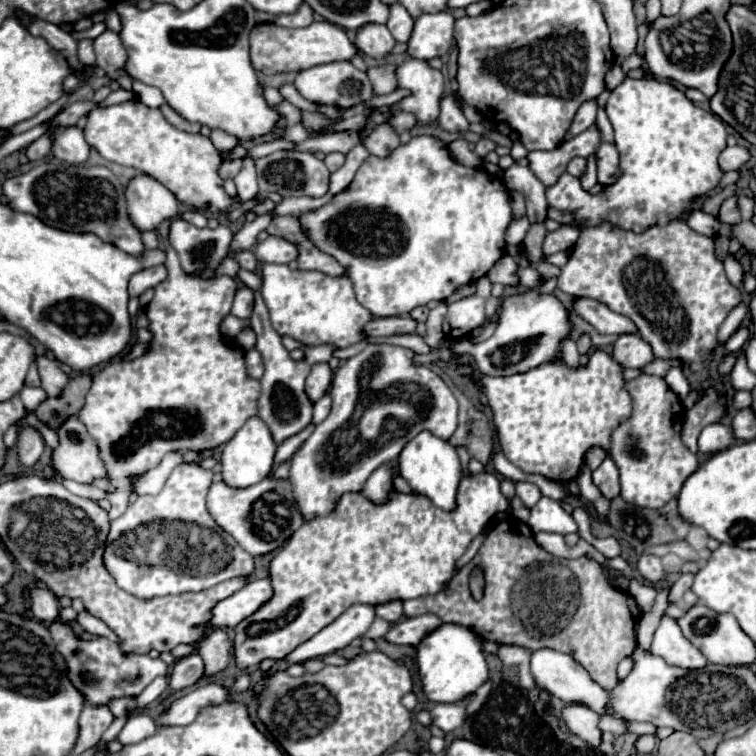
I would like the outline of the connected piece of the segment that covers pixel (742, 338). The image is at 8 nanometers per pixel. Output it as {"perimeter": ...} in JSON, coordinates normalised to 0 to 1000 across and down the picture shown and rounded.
{"perimeter":[[[979,431],[979,434],[966,444],[966,450],[960,452],[960,466],[976,466],[976,463],[981,463],[984,455],[989,452],[989,447],[992,447],[989,431]]]}

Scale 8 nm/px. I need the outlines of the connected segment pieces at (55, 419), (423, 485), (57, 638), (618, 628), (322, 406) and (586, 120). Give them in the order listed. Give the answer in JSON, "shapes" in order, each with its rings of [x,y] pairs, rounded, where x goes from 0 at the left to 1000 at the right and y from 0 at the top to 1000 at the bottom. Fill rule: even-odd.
{"shapes":[[[[116,495],[98,497],[77,526],[63,526],[48,540],[50,556],[63,561],[69,569],[77,569],[82,558],[103,548],[103,542],[111,537],[111,524],[116,521],[119,508],[122,508],[122,500]]],[[[558,571],[553,574],[553,579],[548,579],[548,585],[542,585],[542,590],[537,590],[537,595],[532,595],[526,611],[532,616],[532,632],[542,640],[548,651],[563,656],[574,669],[590,677],[603,675],[603,651],[611,635],[611,619],[601,590],[585,585],[582,579],[574,579],[571,574]]],[[[71,823],[66,828],[71,852],[77,862],[87,870],[90,878],[90,897],[114,918],[119,931],[143,931],[153,921],[183,921],[206,894],[220,894],[222,881],[212,870],[198,870],[188,865],[159,865],[156,852],[146,849],[143,844],[124,844],[124,847],[106,847],[95,839],[93,828],[85,823]]],[[[669,683],[669,688],[661,688],[643,706],[632,733],[601,759],[590,783],[582,780],[579,786],[534,796],[534,815],[556,815],[563,810],[579,812],[587,823],[616,828],[638,847],[683,852],[696,860],[730,857],[754,865],[778,886],[780,897],[802,913],[817,899],[817,876],[841,857],[841,831],[847,820],[847,804],[839,791],[810,778],[799,767],[791,743],[775,735],[762,741],[728,735],[709,720],[698,693],[680,683]],[[627,751],[638,751],[640,762],[643,788],[635,796],[624,791],[619,778],[622,757]],[[680,825],[690,828],[693,836],[680,836]]],[[[429,521],[418,534],[415,534],[415,561],[423,561],[434,548],[437,548],[437,537],[439,537],[439,526],[434,521]]],[[[775,132],[775,135],[765,143],[765,148],[762,148],[759,161],[757,161],[754,172],[751,172],[749,185],[754,185],[754,183],[759,183],[762,177],[778,172],[778,169],[786,164],[786,159],[788,159],[788,146],[791,146],[788,132]]]]}

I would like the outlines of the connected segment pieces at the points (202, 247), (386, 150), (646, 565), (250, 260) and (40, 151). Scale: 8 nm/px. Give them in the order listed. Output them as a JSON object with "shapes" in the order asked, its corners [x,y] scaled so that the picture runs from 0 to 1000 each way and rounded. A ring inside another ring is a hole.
{"shapes":[[[[233,288],[225,299],[225,323],[235,333],[238,352],[243,357],[243,362],[262,365],[267,370],[280,370],[286,365],[286,354],[294,349],[296,341],[304,339],[307,315],[310,315],[307,304],[296,296],[291,296],[288,302],[280,304],[280,302],[259,302],[251,294],[246,294],[241,288]]],[[[513,164],[497,167],[497,172],[481,188],[481,193],[500,209],[511,209],[521,196],[526,196],[526,190],[529,190],[526,177],[519,175]]],[[[849,733],[844,741],[844,757],[862,772],[870,772],[878,765],[878,754],[873,738],[865,733]]],[[[317,331],[317,333],[310,336],[310,341],[315,344],[317,354],[323,354],[323,357],[339,357],[341,347],[339,347],[339,339],[331,331]]],[[[58,177],[56,183],[50,183],[48,188],[42,188],[34,198],[34,206],[48,214],[48,212],[56,212],[58,206],[66,204],[66,193],[69,193],[69,180],[66,177]]]]}

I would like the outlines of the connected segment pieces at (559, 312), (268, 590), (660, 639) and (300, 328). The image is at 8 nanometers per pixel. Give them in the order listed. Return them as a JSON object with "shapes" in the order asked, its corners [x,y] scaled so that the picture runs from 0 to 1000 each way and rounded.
{"shapes":[[[[701,381],[693,389],[680,389],[664,397],[659,413],[659,429],[651,447],[635,455],[608,455],[616,460],[606,460],[606,466],[622,468],[632,489],[643,497],[677,497],[698,492],[720,479],[741,476],[741,452],[749,450],[757,439],[754,413],[743,405],[743,399],[733,389],[717,389],[712,381]]],[[[357,765],[333,767],[317,783],[294,794],[283,804],[283,817],[280,817],[278,825],[283,831],[299,831],[299,828],[310,831],[323,817],[333,815],[344,802],[349,802],[360,788],[362,788],[362,780],[360,780],[360,772],[357,772]]],[[[878,815],[870,833],[865,836],[860,862],[878,870],[886,881],[923,886],[934,881],[934,870],[923,857],[918,857],[902,839],[899,828],[892,825],[892,817]]],[[[347,349],[347,394],[354,405],[362,437],[370,444],[386,444],[402,455],[442,455],[447,460],[466,458],[484,447],[479,431],[492,415],[471,397],[460,365],[437,368],[421,360],[384,357],[378,349]]]]}

